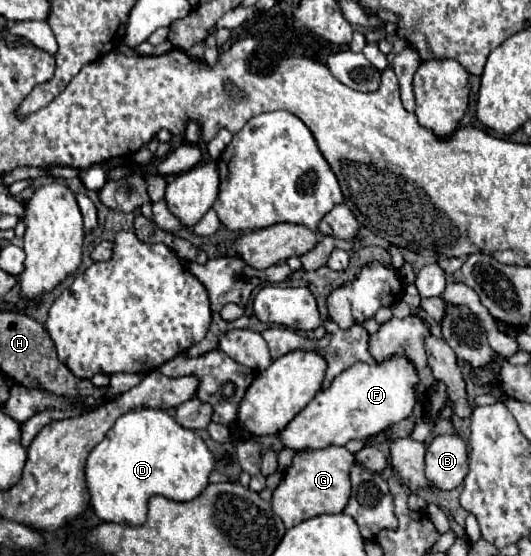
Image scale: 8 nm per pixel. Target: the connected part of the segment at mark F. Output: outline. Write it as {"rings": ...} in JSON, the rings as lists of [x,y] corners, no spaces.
{"rings":[[[393,354],[387,360],[375,362],[373,366],[367,362],[355,362],[351,368],[347,368],[345,372],[341,372],[329,388],[321,390],[281,432],[281,442],[287,448],[293,450],[317,450],[317,448],[325,448],[325,446],[345,446],[349,440],[353,438],[369,438],[375,436],[379,432],[383,432],[385,428],[399,424],[401,420],[407,420],[409,416],[413,416],[413,408],[415,402],[419,398],[419,376],[415,370],[415,364],[405,356],[405,354]]]}

